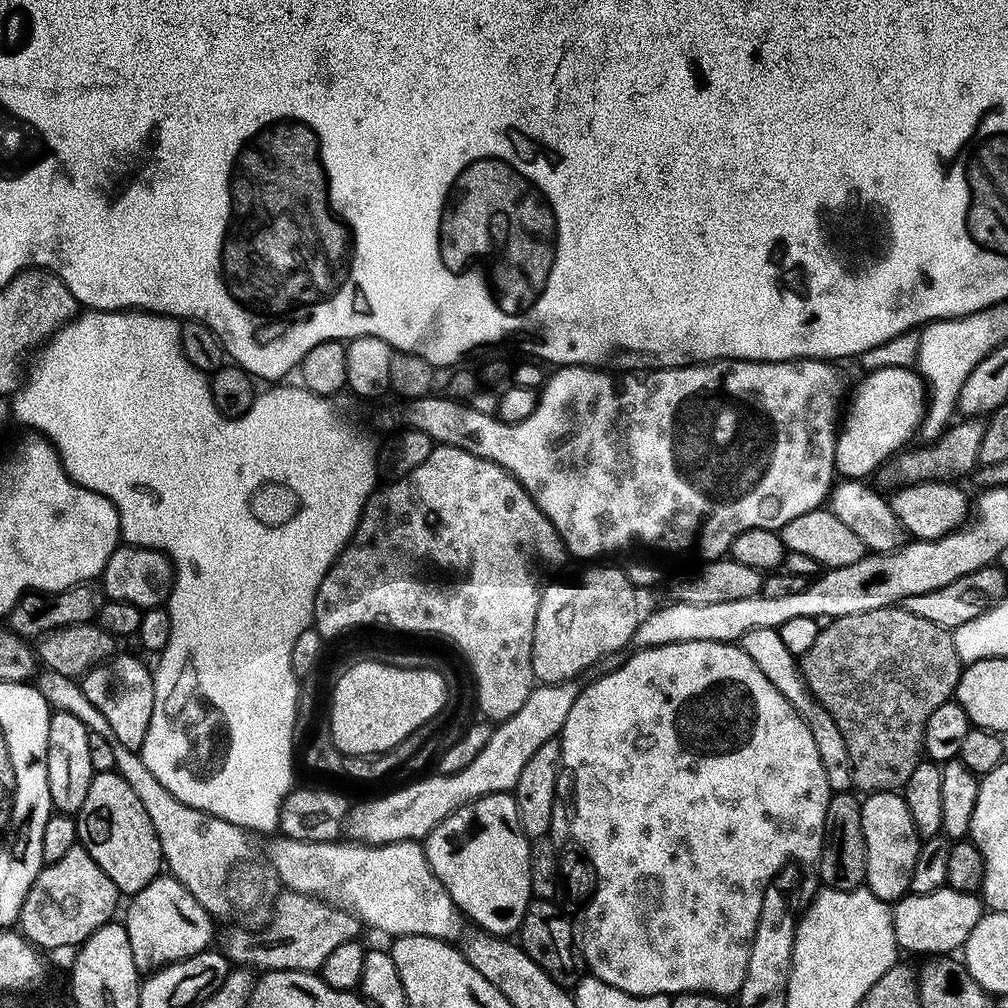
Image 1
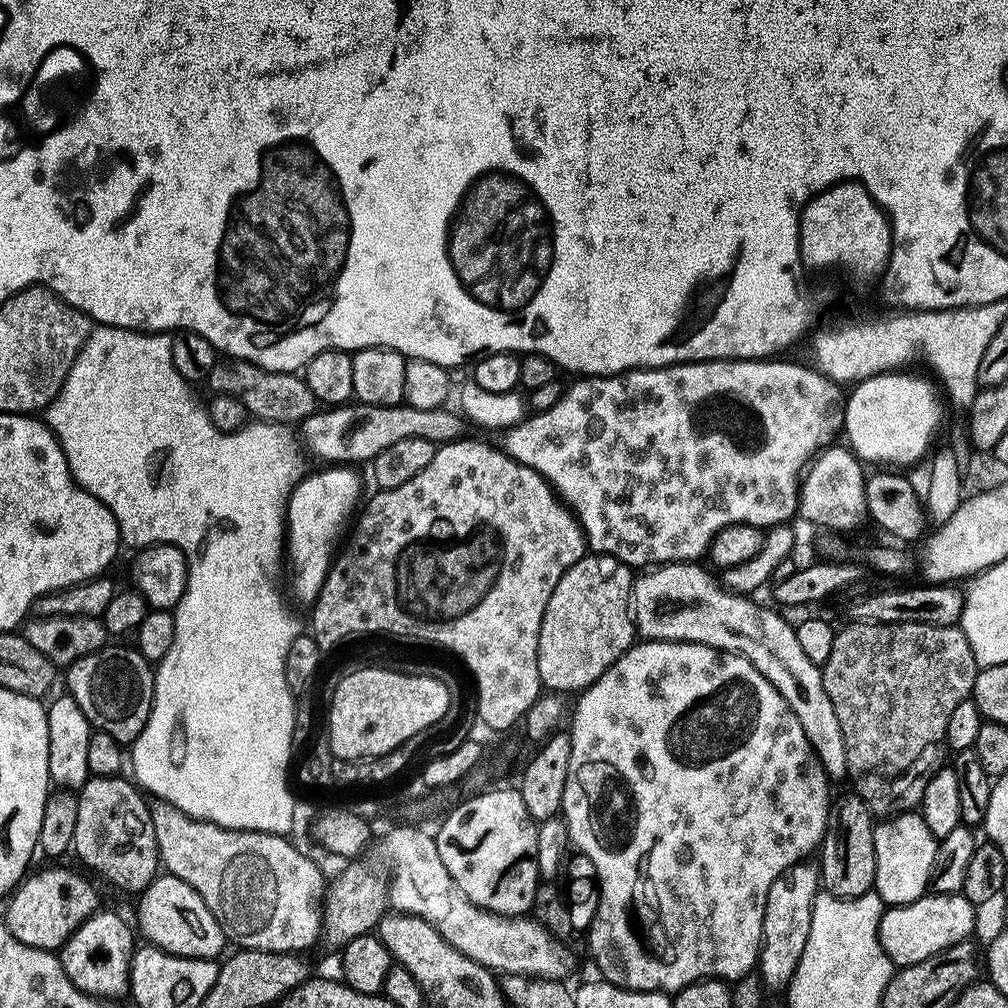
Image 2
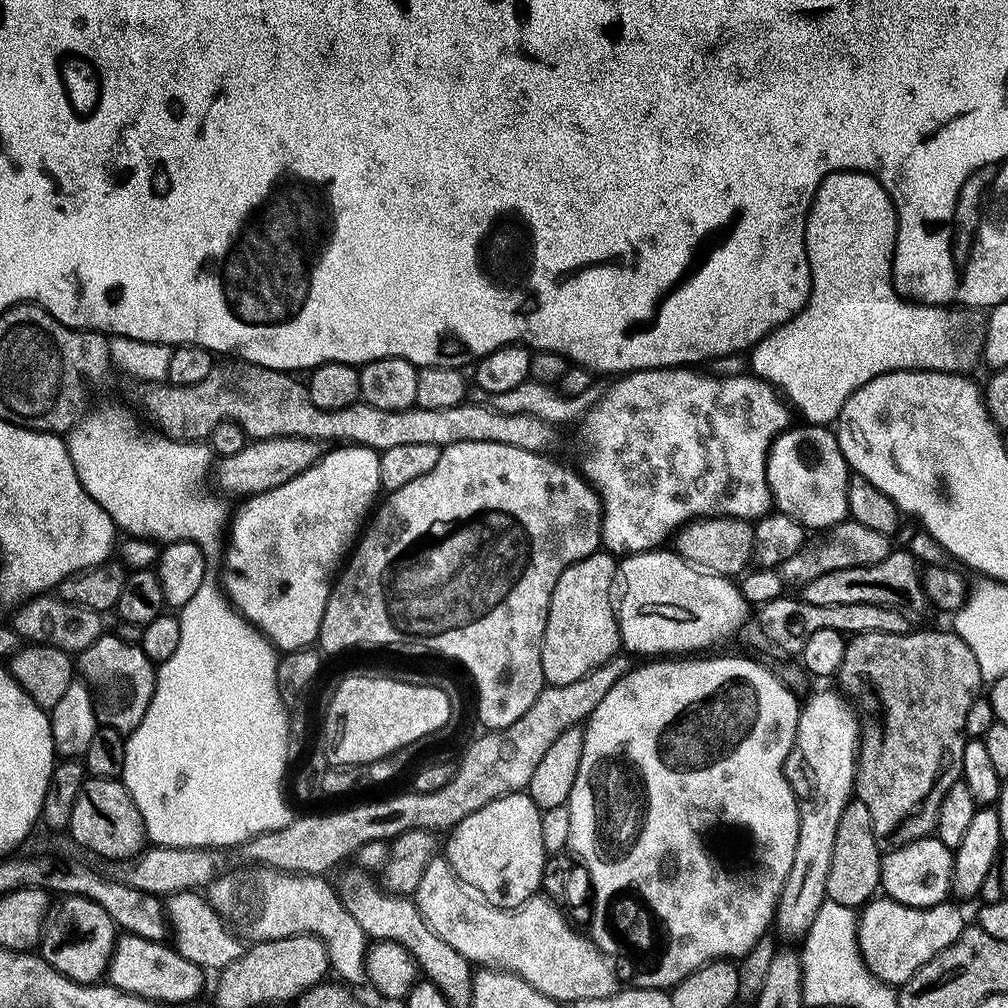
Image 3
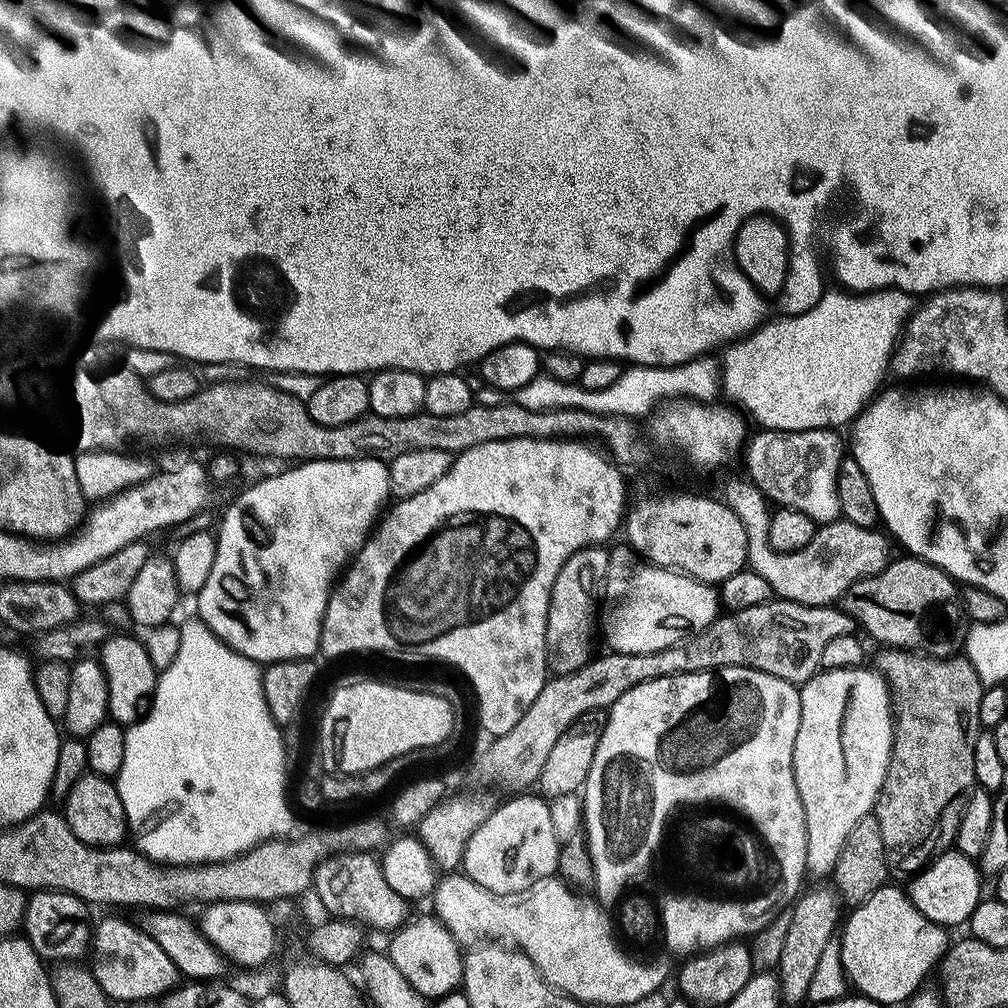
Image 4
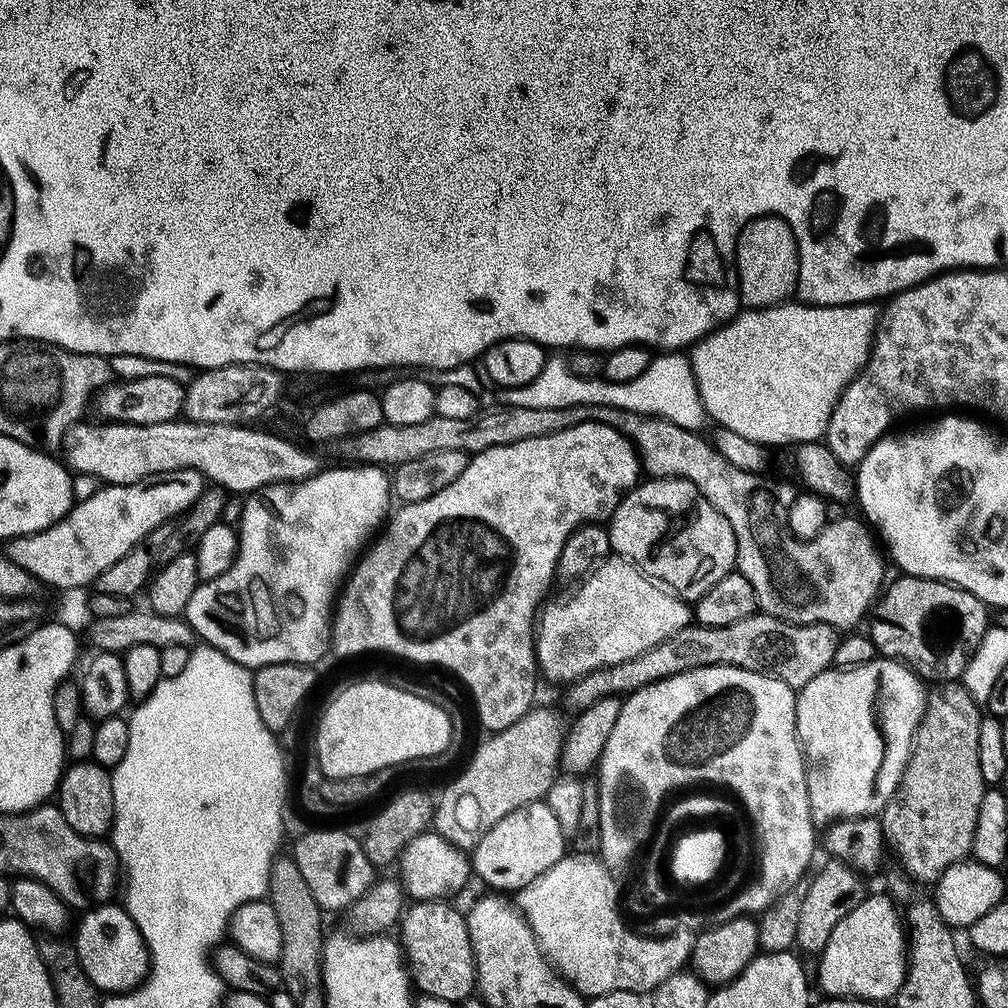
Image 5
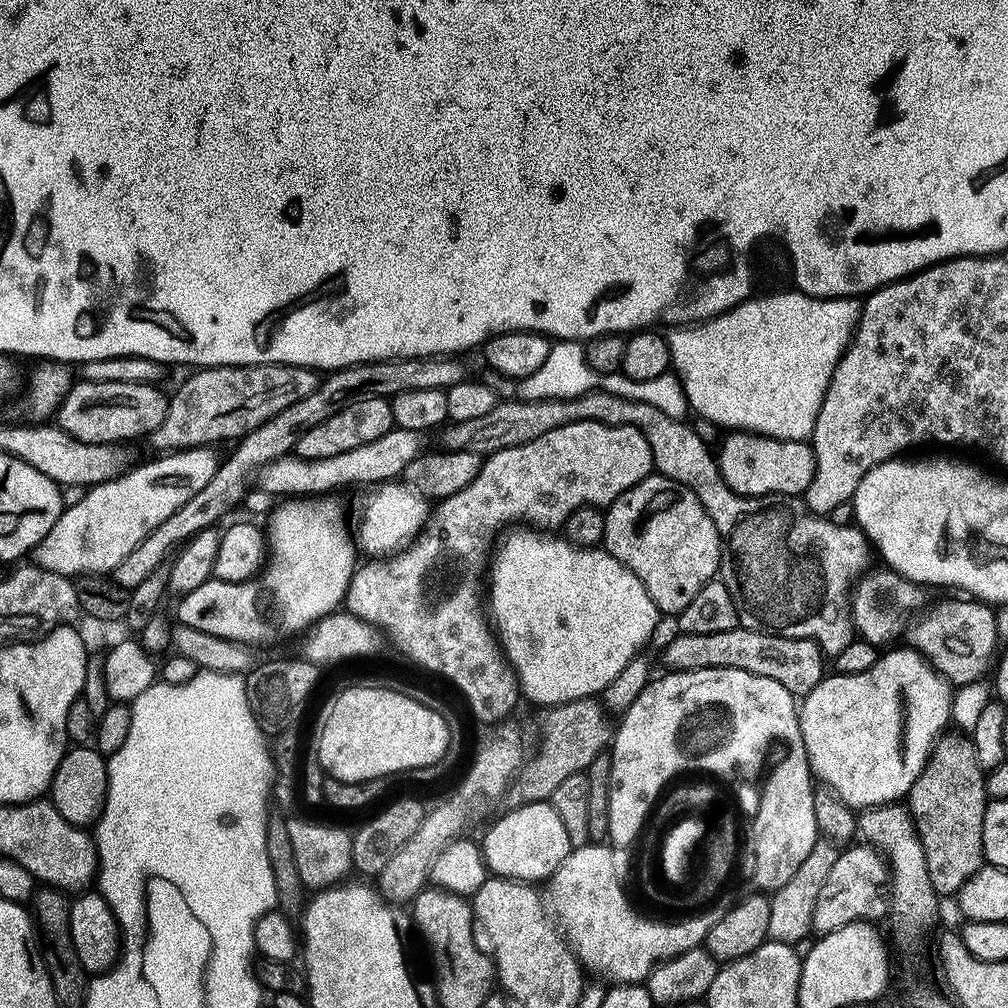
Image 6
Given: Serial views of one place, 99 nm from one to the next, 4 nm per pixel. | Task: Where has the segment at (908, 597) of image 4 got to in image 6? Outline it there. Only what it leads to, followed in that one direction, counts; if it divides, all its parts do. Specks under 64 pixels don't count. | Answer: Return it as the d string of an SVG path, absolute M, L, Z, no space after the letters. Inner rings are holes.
M975 598L960 599L964 600L938 601L932 609L929 607L923 614L917 615L906 629L907 647L915 648L932 665L935 672L939 672L949 684L956 688L967 684L979 684L989 675L998 656L998 645L1002 640L996 625L996 612L987 603Z

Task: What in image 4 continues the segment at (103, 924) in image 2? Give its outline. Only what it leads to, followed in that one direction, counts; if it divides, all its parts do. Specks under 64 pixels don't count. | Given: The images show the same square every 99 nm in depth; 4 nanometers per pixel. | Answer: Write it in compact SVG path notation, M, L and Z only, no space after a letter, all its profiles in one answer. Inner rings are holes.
M49 888L36 890L24 905L23 935L45 962L80 962L89 955L94 931L93 909L74 894Z

